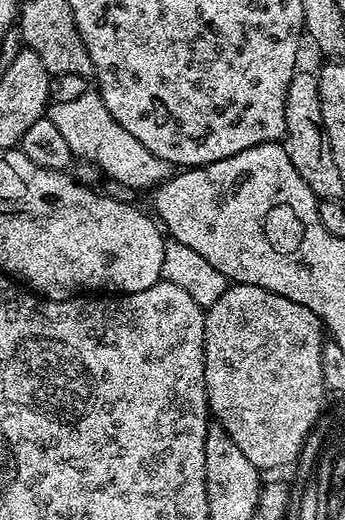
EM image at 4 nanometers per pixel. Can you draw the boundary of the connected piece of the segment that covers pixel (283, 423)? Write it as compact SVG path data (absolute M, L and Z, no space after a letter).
M229 284L228 290L218 299L218 303L207 306L204 314L204 390L208 396L208 412L214 418L215 424L220 425L238 443L242 455L254 463L254 467L261 471L280 469L283 465L295 462L303 451L304 441L317 420L325 412L324 397L326 390L322 379L322 347L326 340L324 322L310 307L302 307L302 303L294 303L294 299L282 299L282 295L274 295L257 285Z

